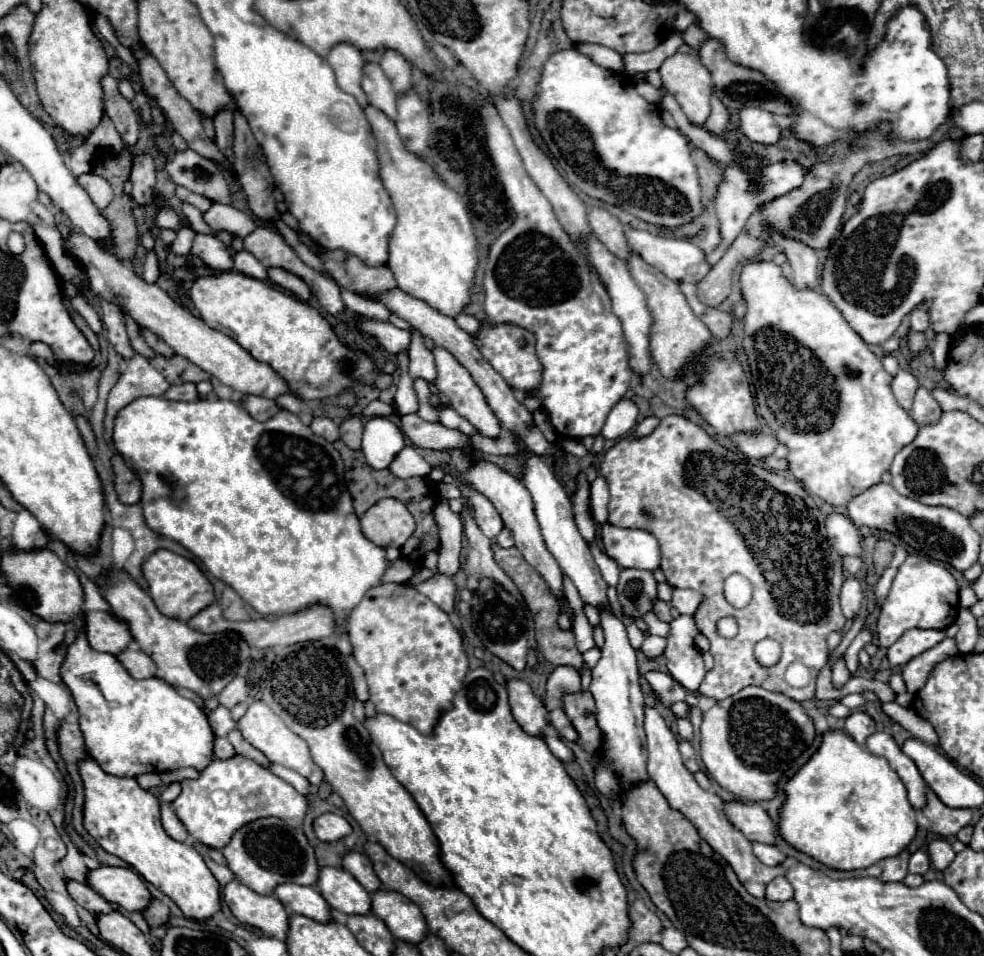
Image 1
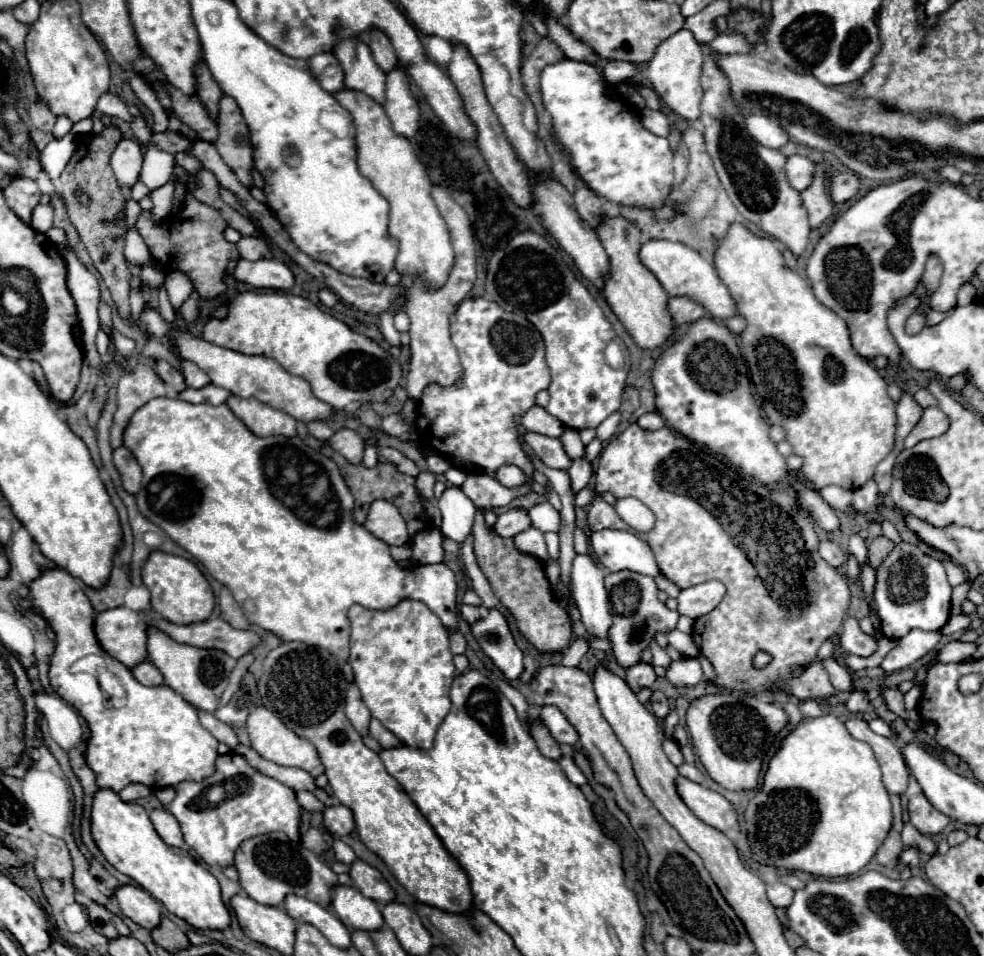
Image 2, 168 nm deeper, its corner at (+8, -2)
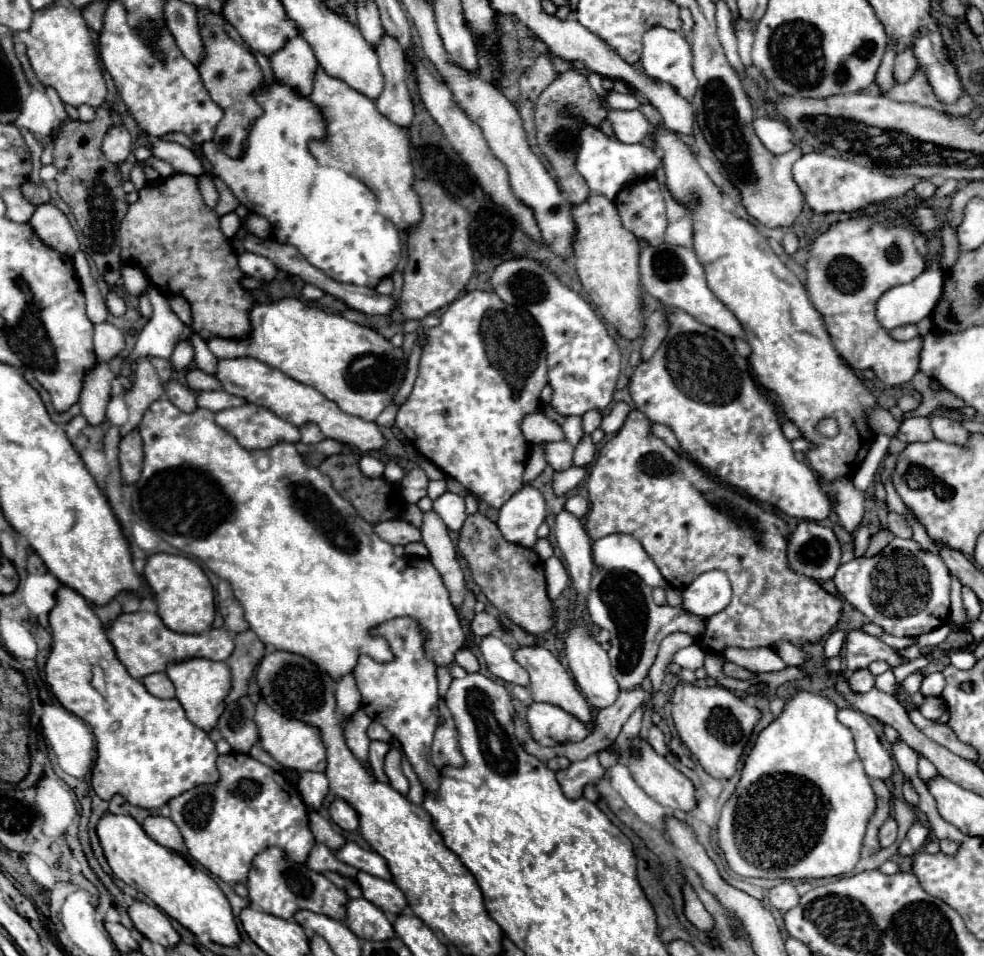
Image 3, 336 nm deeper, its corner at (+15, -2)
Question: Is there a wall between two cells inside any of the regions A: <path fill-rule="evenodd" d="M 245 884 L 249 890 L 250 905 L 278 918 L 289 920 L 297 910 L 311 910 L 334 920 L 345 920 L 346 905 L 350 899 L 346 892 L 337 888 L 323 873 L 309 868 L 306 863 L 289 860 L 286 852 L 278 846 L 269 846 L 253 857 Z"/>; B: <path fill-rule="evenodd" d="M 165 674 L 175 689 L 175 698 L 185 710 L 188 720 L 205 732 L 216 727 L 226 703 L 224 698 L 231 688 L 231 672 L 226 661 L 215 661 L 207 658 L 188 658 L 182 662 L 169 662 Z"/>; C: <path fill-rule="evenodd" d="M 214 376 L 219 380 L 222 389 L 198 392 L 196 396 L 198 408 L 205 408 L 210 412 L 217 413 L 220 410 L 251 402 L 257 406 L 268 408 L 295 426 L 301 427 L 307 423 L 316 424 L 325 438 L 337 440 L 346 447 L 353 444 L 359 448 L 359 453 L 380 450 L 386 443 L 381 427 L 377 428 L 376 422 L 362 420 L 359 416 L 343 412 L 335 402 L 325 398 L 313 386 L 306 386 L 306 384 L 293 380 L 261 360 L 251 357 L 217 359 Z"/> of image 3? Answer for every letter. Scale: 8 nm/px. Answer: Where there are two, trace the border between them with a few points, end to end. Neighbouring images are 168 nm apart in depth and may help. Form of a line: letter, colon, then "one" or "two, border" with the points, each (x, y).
A: one
B: one
C: two, border (221, 389), (242, 397), (246, 401)

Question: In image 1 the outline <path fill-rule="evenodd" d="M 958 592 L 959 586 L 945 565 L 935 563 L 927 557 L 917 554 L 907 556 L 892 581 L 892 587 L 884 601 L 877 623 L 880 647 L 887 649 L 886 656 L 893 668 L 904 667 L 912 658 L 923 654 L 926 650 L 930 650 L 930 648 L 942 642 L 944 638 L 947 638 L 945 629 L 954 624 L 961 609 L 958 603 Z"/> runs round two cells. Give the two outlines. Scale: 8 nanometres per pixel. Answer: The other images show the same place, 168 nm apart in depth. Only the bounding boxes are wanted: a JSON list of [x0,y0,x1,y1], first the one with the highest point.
[[877,555,961,649],[887,630,947,669]]

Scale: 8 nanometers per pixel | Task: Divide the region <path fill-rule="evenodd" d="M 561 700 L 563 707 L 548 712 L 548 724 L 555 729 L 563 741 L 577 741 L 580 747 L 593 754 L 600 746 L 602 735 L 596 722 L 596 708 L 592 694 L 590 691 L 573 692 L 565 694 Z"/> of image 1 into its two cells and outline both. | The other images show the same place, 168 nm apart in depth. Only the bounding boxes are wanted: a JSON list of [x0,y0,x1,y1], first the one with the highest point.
[[561,691,602,754],[548,707,578,741]]

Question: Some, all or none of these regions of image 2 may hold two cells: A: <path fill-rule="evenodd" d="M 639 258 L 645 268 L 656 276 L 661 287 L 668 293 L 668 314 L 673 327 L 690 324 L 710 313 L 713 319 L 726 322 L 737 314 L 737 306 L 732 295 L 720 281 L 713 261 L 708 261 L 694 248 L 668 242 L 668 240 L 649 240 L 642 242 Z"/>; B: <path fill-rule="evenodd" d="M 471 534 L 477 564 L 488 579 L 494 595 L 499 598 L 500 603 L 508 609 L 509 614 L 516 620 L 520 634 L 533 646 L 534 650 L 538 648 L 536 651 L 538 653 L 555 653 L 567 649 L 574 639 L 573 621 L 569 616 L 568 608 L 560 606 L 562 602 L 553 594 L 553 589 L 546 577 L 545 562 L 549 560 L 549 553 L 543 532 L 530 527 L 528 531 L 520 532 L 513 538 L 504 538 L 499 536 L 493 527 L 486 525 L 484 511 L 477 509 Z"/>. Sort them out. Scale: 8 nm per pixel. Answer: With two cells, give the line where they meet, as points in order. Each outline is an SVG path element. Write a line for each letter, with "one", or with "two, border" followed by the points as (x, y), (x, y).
A: two, border (670, 297), (688, 297), (707, 312)
B: two, border (513, 538), (513, 543), (521, 551), (530, 553), (544, 562)

